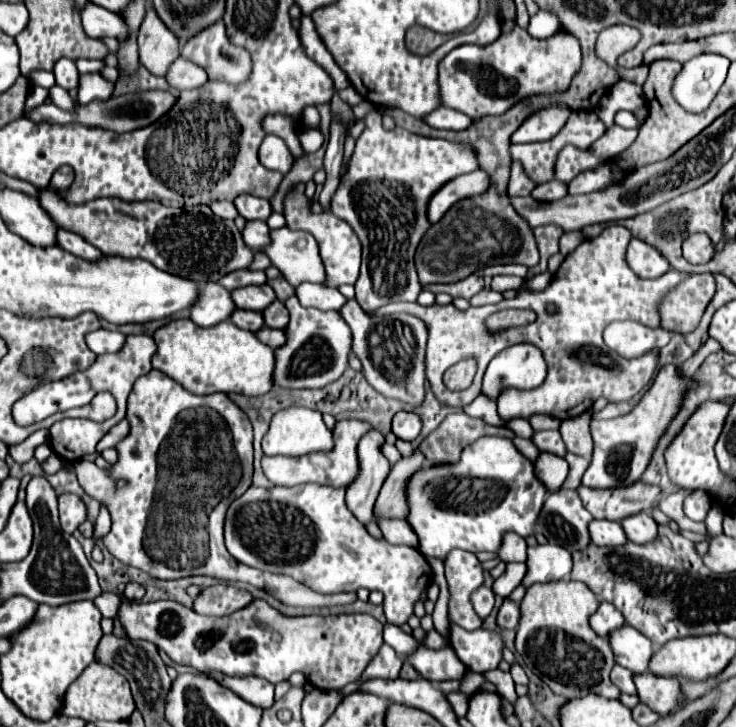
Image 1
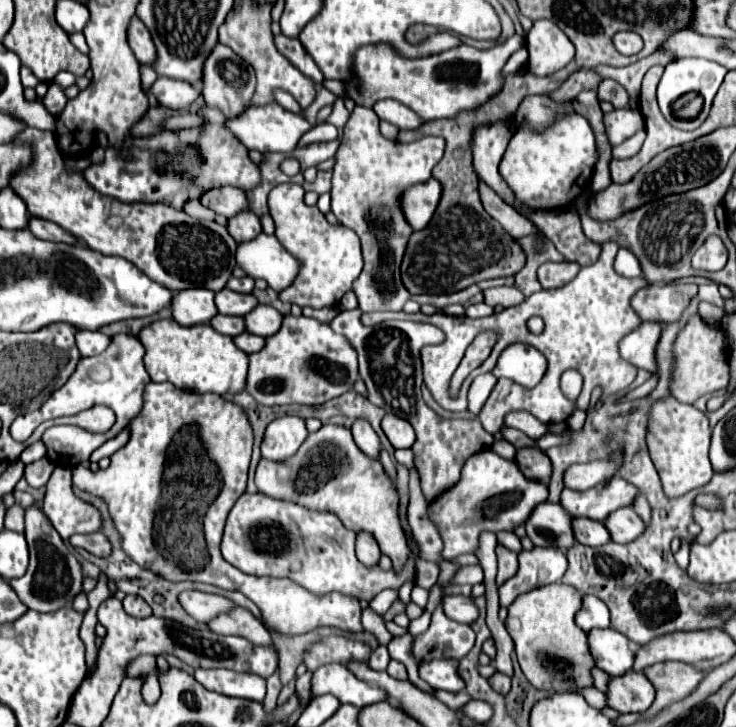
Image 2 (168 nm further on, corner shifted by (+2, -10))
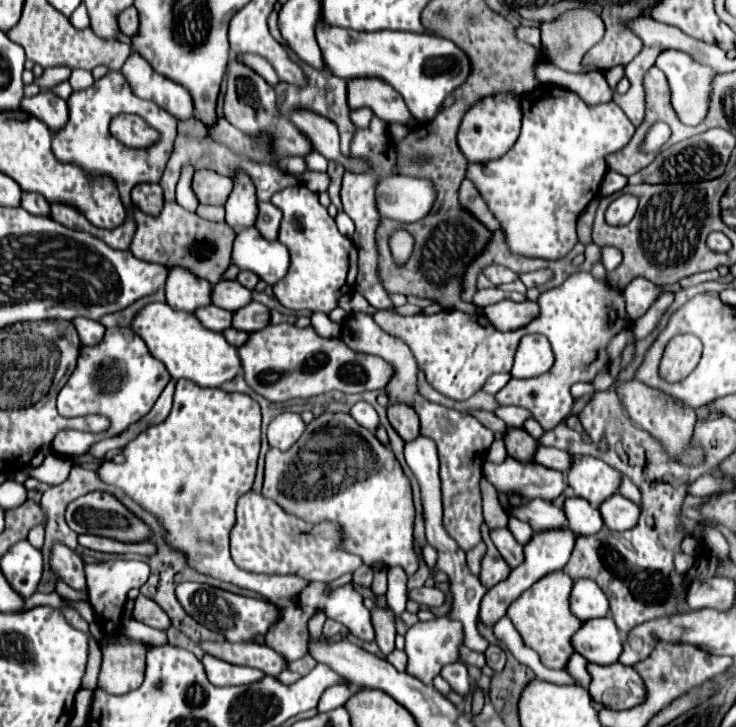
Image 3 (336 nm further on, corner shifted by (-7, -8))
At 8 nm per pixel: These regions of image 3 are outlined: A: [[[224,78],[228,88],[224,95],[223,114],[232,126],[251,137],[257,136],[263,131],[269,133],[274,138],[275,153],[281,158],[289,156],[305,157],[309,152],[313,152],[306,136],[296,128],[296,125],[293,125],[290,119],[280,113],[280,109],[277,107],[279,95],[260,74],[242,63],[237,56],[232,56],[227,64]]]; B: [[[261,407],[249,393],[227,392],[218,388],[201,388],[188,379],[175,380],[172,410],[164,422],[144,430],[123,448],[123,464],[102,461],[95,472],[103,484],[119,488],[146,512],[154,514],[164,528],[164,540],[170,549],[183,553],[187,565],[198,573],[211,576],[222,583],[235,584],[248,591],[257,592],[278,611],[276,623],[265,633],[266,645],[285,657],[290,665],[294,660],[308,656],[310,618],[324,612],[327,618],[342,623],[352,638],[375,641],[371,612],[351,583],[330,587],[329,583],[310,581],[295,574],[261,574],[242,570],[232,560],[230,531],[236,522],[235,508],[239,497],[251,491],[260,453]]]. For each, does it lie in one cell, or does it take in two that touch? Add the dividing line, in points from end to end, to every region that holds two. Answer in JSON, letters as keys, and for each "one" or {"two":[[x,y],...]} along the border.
{"A":"one","B":"one"}

